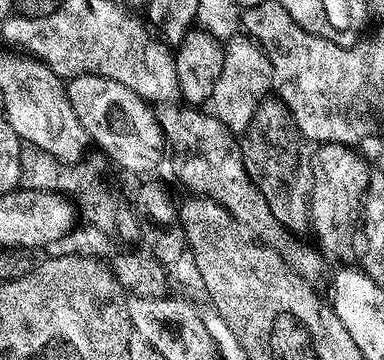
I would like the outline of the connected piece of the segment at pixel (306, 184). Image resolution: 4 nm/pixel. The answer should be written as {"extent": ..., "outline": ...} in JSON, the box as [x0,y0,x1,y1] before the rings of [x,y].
{"extent":[243,98,314,230],"outline":[[[266,98],[255,110],[247,129],[249,141],[244,141],[243,151],[249,176],[261,193],[269,200],[273,213],[281,224],[290,230],[308,229],[309,194],[313,190],[314,145],[295,126],[291,110],[280,98]]]}

